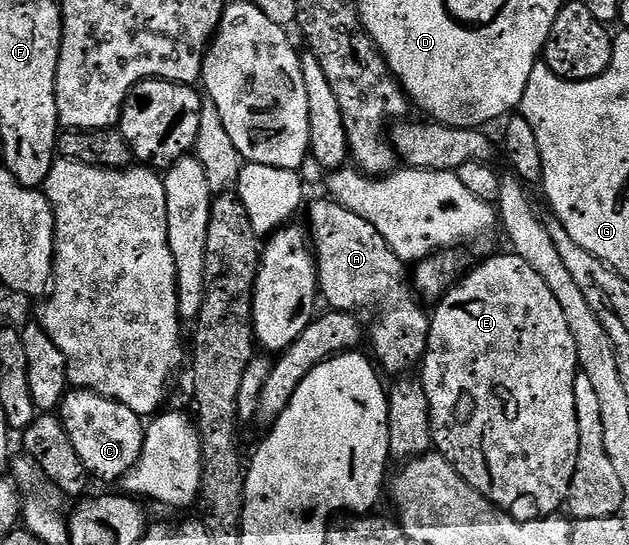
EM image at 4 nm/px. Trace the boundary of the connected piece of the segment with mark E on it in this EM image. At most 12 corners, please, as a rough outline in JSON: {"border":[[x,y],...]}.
{"border":[[523,258],[436,301],[433,442],[480,496],[560,513],[575,338]]}

